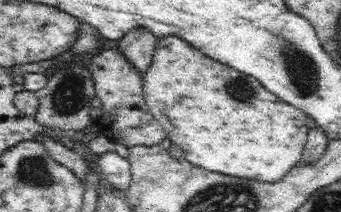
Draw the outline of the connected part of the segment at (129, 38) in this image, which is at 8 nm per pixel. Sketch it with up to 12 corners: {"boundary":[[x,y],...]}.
{"boundary":[[135,27],[117,43],[121,54],[143,76],[158,41]]}

